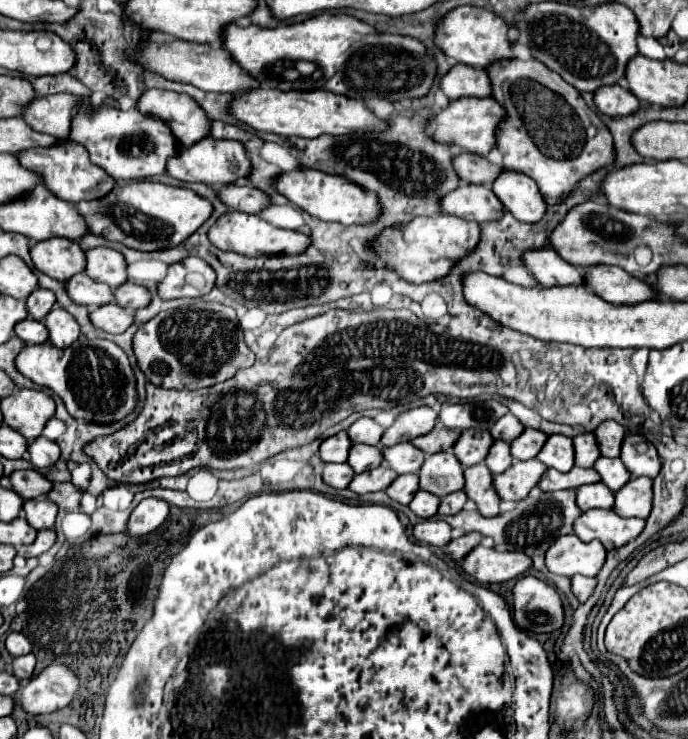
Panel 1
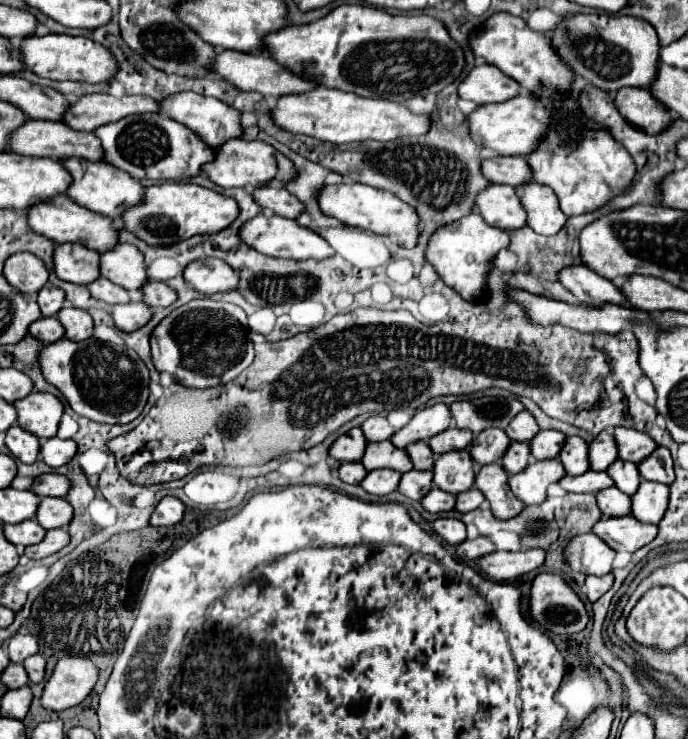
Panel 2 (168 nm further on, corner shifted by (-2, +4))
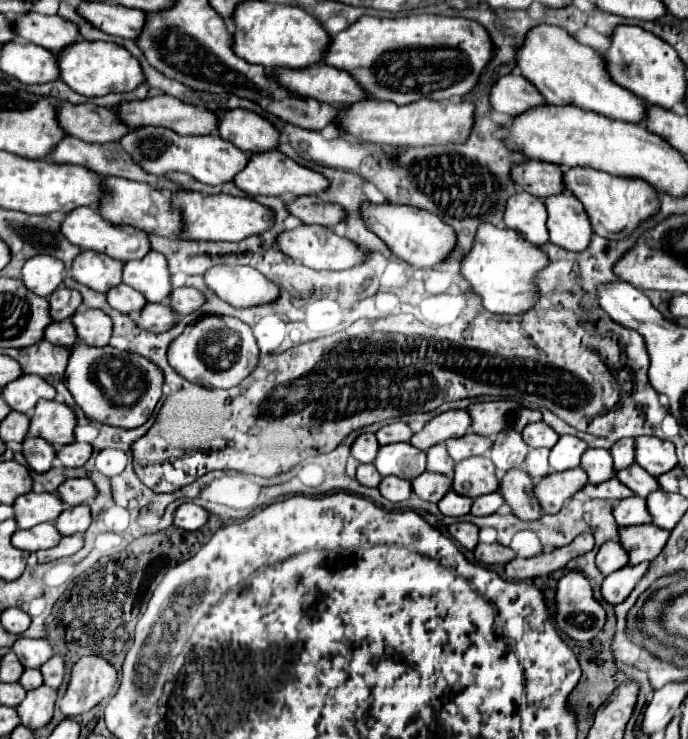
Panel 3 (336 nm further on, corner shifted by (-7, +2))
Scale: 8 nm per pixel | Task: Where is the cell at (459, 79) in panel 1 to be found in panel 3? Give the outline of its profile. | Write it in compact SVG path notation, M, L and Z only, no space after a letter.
M508 73L506 77L500 77L490 87L490 105L494 111L506 113L506 115L518 115L534 105L542 105L544 99L536 91L534 85L530 85L522 75Z

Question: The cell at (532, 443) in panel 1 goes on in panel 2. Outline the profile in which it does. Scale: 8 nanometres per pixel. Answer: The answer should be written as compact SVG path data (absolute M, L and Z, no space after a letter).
M539 431L537 439L531 439L531 455L541 459L555 459L559 457L561 449L565 445L565 435L561 431Z

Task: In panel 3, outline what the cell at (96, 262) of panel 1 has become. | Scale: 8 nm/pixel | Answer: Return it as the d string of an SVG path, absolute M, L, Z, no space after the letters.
M150 251L138 261L124 263L122 281L140 291L148 301L162 301L170 295L170 273L164 255Z

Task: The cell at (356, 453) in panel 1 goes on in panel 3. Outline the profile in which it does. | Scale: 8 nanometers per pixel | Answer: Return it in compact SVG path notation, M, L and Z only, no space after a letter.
M392 443L380 447L374 467L382 477L396 475L412 481L426 469L426 453L410 443Z

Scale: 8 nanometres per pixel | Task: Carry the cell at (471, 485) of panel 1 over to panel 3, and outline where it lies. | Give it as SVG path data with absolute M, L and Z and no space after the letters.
M510 469L500 479L500 495L512 507L512 513L518 519L532 521L540 517L540 505L532 493L532 481L526 471Z

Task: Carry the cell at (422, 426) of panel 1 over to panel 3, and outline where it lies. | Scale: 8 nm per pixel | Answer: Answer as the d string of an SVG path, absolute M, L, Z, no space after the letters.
M456 409L456 411L444 411L436 417L432 417L422 431L414 433L410 443L422 451L430 449L432 445L444 443L446 439L452 437L462 437L468 433L470 427L470 415L466 409Z

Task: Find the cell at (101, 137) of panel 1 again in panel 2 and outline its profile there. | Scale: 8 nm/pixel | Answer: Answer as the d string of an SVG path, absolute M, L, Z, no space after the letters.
M161 113L129 115L127 119L103 125L95 131L105 147L105 161L135 179L185 181L201 175L201 167L215 159L215 149L199 139L189 127Z

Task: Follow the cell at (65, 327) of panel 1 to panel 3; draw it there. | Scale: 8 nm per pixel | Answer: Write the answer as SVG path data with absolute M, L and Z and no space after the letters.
M80 307L74 317L72 323L76 327L78 337L92 347L104 347L108 345L110 337L112 337L112 319L100 311L100 309L88 309L88 307Z

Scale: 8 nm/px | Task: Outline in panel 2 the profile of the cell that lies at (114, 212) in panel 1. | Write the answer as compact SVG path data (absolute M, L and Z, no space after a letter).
M163 183L147 187L145 201L137 207L131 207L125 215L125 227L133 231L139 239L149 245L171 245L193 235L211 235L229 227L239 215L239 205L233 197L225 197L211 189L193 185L193 183Z

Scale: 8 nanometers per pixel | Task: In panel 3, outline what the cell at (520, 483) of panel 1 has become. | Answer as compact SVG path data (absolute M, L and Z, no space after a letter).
M568 469L566 473L548 473L540 483L534 485L534 495L542 507L542 515L558 513L576 491L588 483L586 473L578 469Z

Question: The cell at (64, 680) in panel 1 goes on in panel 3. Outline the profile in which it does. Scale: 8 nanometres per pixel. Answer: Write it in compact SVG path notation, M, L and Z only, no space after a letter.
M82 657L70 671L66 693L56 701L66 717L90 711L112 693L116 669L102 657Z

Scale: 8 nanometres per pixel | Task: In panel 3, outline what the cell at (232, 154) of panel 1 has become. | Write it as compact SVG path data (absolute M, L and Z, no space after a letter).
M266 151L266 153L252 153L248 159L248 165L232 179L234 185L238 189L242 189L246 195L256 197L256 195L274 195L274 197L302 197L302 195L310 195L310 193L322 193L328 187L328 181L302 165L296 165L290 159L288 165L288 157L280 151Z

